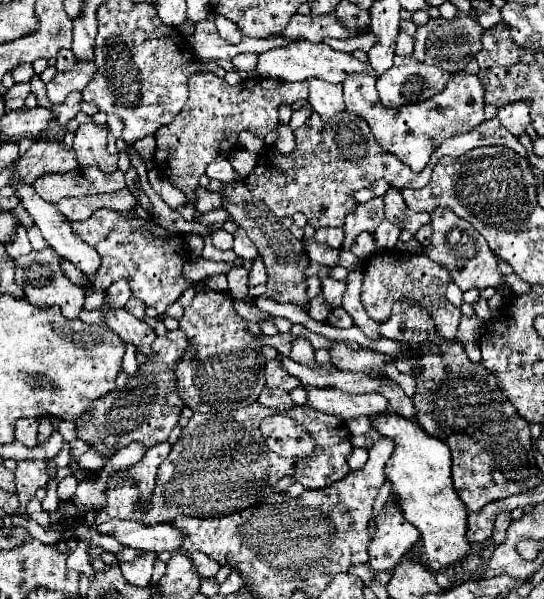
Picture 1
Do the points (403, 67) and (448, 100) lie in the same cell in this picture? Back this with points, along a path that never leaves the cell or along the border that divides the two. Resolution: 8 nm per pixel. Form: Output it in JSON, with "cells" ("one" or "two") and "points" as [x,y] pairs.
{"cells":"two","points":[[377,77],[376,86],[380,102],[386,108],[396,109],[408,104],[427,102],[436,94],[443,92],[453,73]]}

